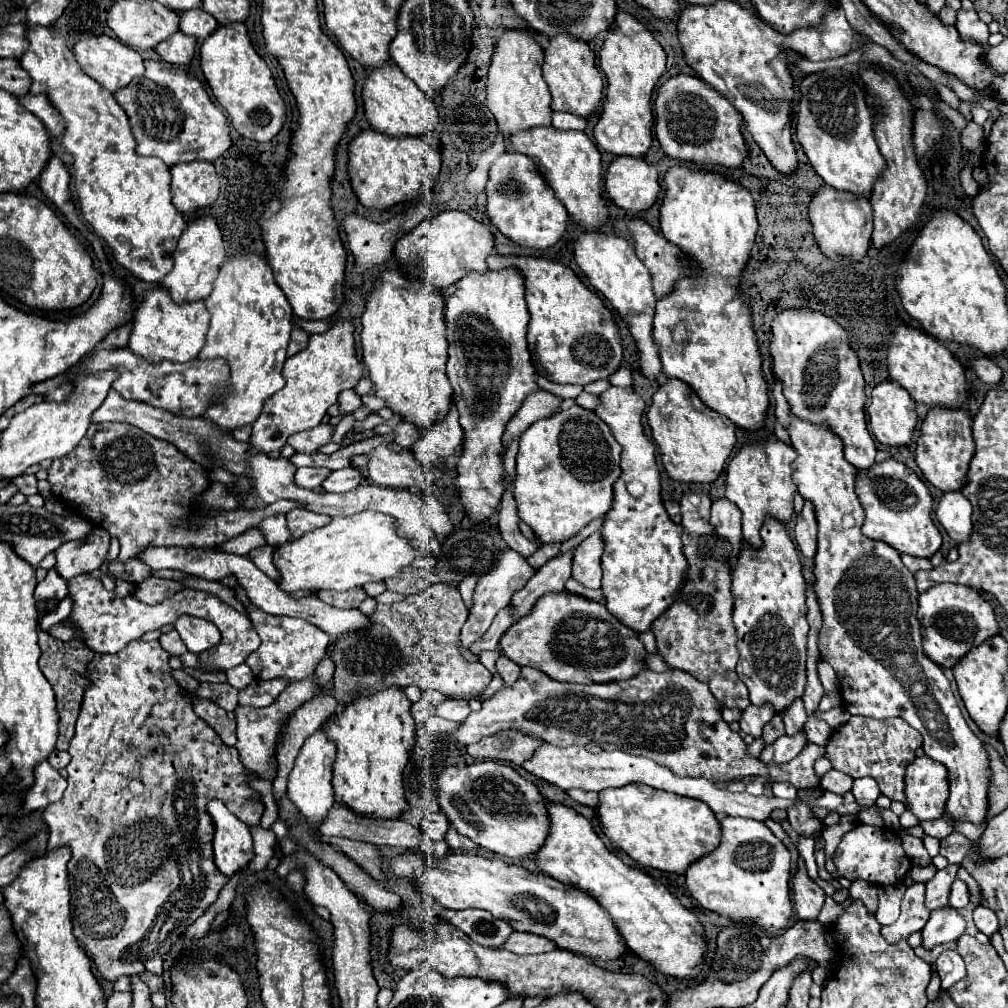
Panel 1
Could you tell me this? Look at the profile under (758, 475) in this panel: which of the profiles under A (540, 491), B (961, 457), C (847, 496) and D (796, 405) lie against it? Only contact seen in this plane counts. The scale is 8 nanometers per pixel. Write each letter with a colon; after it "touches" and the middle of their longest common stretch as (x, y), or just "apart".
A: apart
B: apart
C: touches (794, 467)
D: apart

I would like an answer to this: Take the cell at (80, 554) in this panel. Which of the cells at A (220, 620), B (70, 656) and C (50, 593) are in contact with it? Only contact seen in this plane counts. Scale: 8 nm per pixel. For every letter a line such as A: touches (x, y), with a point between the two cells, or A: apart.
A: touches (78, 575)
B: apart
C: touches (59, 574)

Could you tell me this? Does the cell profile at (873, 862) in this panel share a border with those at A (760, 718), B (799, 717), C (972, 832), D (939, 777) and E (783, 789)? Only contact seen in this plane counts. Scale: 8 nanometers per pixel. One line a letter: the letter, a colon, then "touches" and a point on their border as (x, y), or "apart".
A: apart
B: apart
C: apart
D: apart
E: apart

